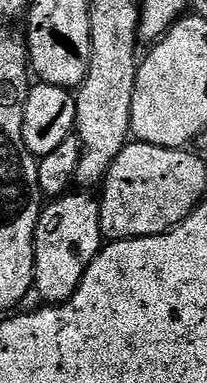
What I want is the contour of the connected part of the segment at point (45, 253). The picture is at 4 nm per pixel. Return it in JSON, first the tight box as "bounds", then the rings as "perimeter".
{"bounds":[34,192,105,304],"perimeter":[[[67,192],[63,194],[62,197],[58,197],[54,200],[48,201],[46,205],[42,207],[39,223],[37,224],[37,228],[35,229],[35,285],[34,289],[39,290],[41,292],[41,296],[43,297],[44,303],[47,304],[58,304],[60,302],[68,302],[69,299],[73,296],[73,292],[78,288],[81,284],[81,280],[85,276],[85,272],[89,268],[89,264],[94,260],[97,255],[99,255],[99,251],[103,249],[105,245],[105,239],[103,233],[101,232],[101,228],[99,227],[99,203],[93,197],[90,198],[90,193],[87,192],[79,192],[83,194],[73,194],[73,192]]]}

